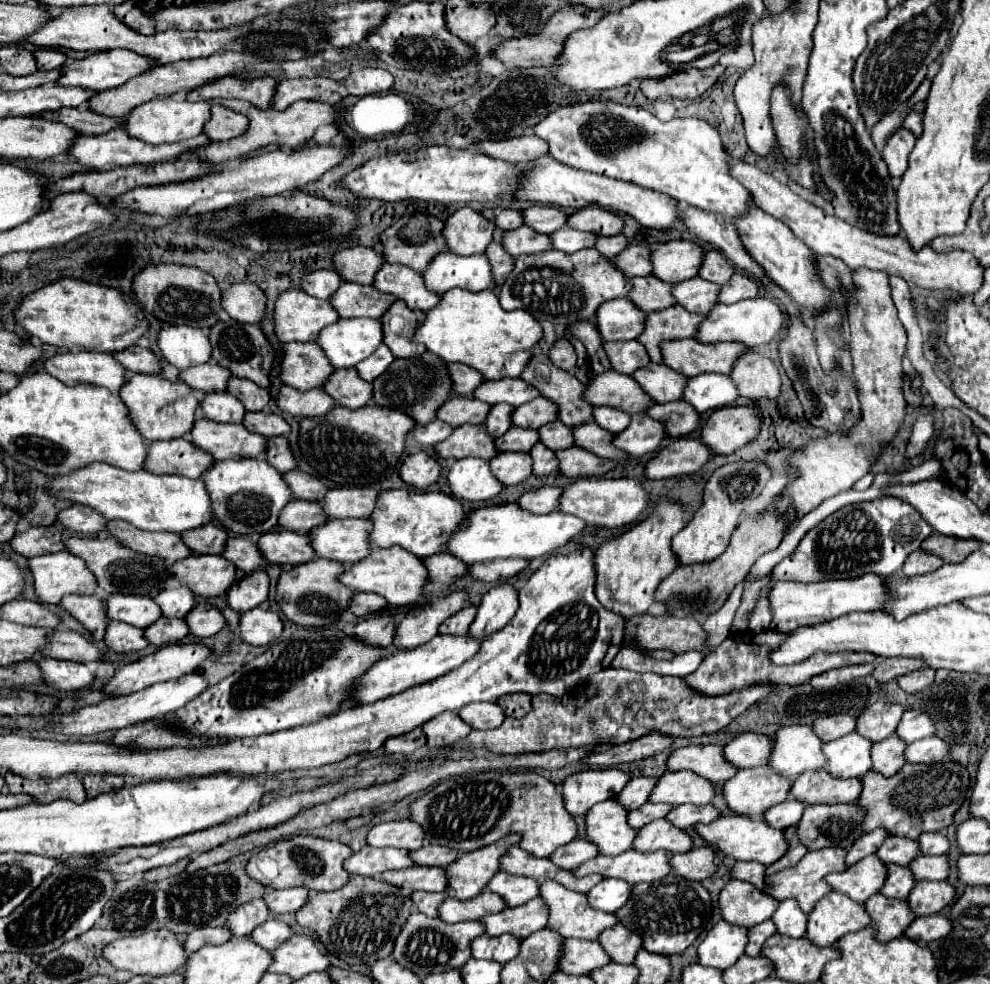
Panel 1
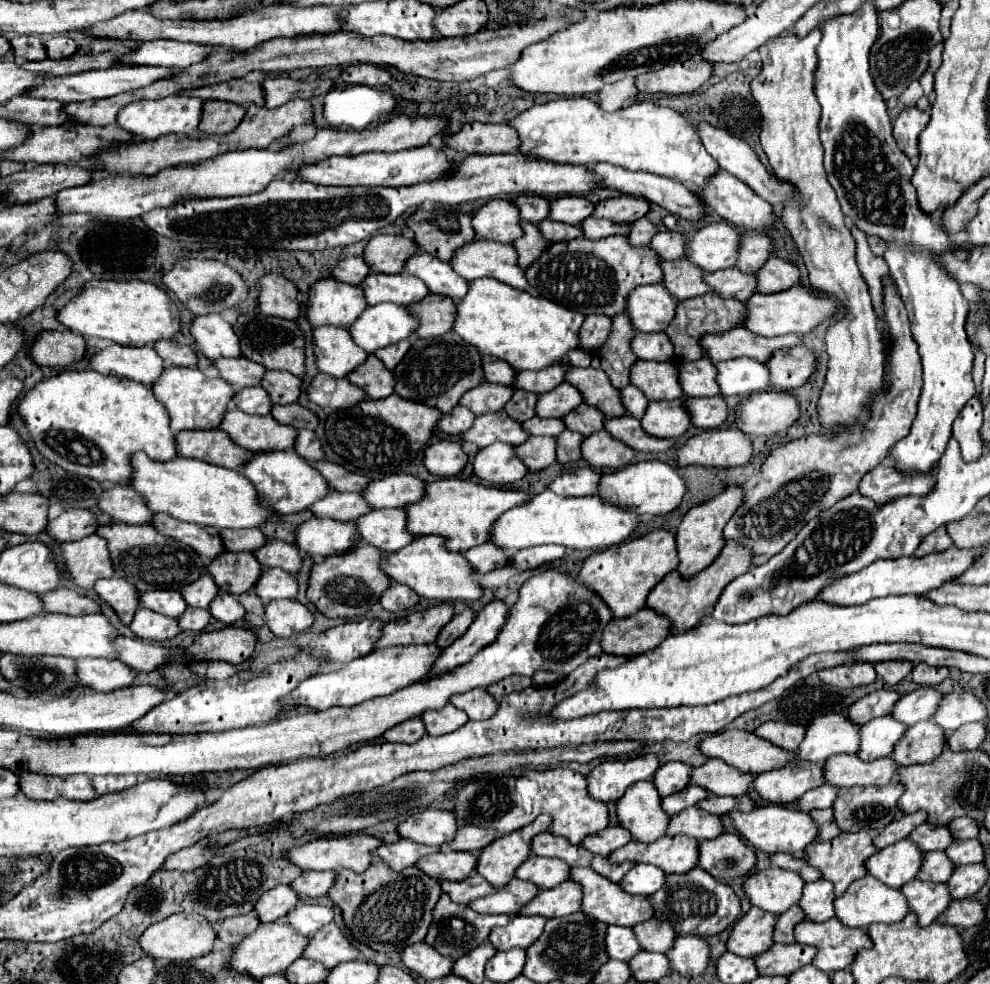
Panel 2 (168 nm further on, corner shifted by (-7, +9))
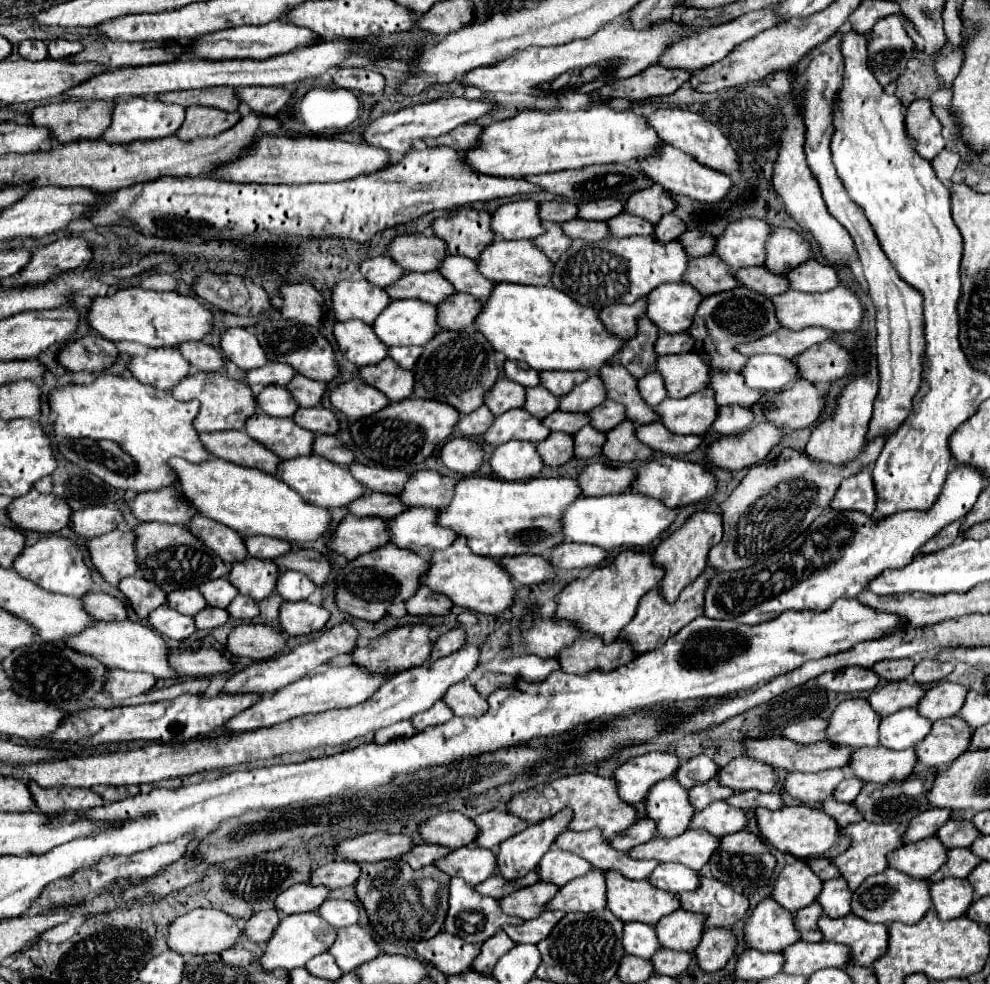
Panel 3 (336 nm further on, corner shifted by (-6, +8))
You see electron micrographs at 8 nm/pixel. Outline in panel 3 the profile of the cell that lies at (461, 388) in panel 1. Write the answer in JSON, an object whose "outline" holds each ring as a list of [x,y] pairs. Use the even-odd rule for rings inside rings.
{"outline":[[[506,361],[506,363],[502,365],[502,369],[504,369],[504,373],[506,373],[508,379],[520,383],[522,387],[536,387],[536,385],[540,383],[538,371],[530,369],[528,365],[524,365],[524,363],[520,363],[520,361]]]}

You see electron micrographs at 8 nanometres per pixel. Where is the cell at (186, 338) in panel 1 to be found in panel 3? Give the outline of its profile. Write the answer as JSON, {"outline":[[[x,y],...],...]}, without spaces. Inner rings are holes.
{"outline":[[[226,329],[220,333],[220,349],[240,369],[256,369],[266,363],[266,353],[248,329]]]}

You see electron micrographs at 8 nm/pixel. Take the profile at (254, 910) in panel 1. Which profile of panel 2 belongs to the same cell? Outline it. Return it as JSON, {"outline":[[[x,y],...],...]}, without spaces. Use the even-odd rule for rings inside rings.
{"outline":[[[279,884],[261,896],[255,904],[255,912],[261,916],[261,922],[273,922],[287,916],[299,902],[299,894],[289,884]]]}

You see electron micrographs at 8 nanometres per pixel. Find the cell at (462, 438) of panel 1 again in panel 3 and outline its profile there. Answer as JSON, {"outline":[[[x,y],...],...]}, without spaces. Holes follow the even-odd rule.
{"outline":[[[510,409],[496,417],[496,421],[482,435],[482,439],[488,445],[498,447],[512,439],[538,443],[538,441],[546,439],[548,435],[550,435],[550,429],[546,429],[538,417],[528,415],[524,409]]]}

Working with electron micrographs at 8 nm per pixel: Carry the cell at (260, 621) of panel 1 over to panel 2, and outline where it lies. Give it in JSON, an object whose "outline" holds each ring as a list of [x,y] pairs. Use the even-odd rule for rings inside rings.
{"outline":[[[271,600],[265,616],[271,632],[279,638],[289,638],[313,624],[313,612],[297,600]]]}

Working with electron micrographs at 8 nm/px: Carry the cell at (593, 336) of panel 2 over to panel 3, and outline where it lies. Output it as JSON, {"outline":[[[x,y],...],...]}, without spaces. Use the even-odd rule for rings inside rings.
{"outline":[[[638,299],[632,305],[608,305],[608,309],[600,311],[600,321],[608,327],[608,333],[616,333],[626,341],[636,333],[636,319],[644,313],[646,299]]]}

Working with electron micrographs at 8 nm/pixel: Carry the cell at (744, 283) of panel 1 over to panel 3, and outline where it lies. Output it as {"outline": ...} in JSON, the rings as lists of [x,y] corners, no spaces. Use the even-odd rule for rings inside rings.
{"outline":[[[816,259],[804,261],[804,265],[796,265],[796,269],[790,269],[788,273],[782,273],[788,281],[790,289],[796,291],[808,291],[808,293],[820,293],[834,289],[838,285],[838,275],[830,265],[818,263]]]}

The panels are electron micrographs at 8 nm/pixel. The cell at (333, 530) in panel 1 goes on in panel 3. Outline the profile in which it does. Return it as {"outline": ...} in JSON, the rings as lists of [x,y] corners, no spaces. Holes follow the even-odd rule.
{"outline":[[[426,507],[406,509],[400,517],[388,519],[388,541],[420,557],[448,547],[456,539],[452,529],[436,525],[436,511]]]}

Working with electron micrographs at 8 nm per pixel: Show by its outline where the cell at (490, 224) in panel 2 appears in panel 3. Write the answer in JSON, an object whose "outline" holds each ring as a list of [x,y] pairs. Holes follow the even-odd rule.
{"outline":[[[532,199],[510,201],[500,205],[490,221],[490,229],[496,239],[534,239],[544,233],[538,211],[538,203]]]}

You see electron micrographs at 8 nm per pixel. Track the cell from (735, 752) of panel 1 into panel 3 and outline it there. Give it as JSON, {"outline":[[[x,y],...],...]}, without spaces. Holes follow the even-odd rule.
{"outline":[[[812,717],[812,719],[798,721],[798,723],[790,725],[790,727],[786,727],[782,737],[792,739],[796,743],[818,743],[818,741],[824,741],[824,737],[826,737],[826,719]]]}

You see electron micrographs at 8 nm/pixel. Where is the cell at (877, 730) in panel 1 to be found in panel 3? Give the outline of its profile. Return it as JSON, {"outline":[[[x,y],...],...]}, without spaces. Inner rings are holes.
{"outline":[[[938,683],[924,693],[922,701],[916,705],[916,711],[930,721],[952,717],[960,711],[966,693],[968,689],[958,683]]]}

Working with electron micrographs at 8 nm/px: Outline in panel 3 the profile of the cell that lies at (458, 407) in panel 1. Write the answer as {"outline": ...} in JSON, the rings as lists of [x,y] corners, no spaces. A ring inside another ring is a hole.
{"outline":[[[498,379],[496,385],[484,395],[484,405],[492,409],[492,415],[502,415],[508,409],[516,409],[524,405],[524,387],[510,381],[510,379]]]}

